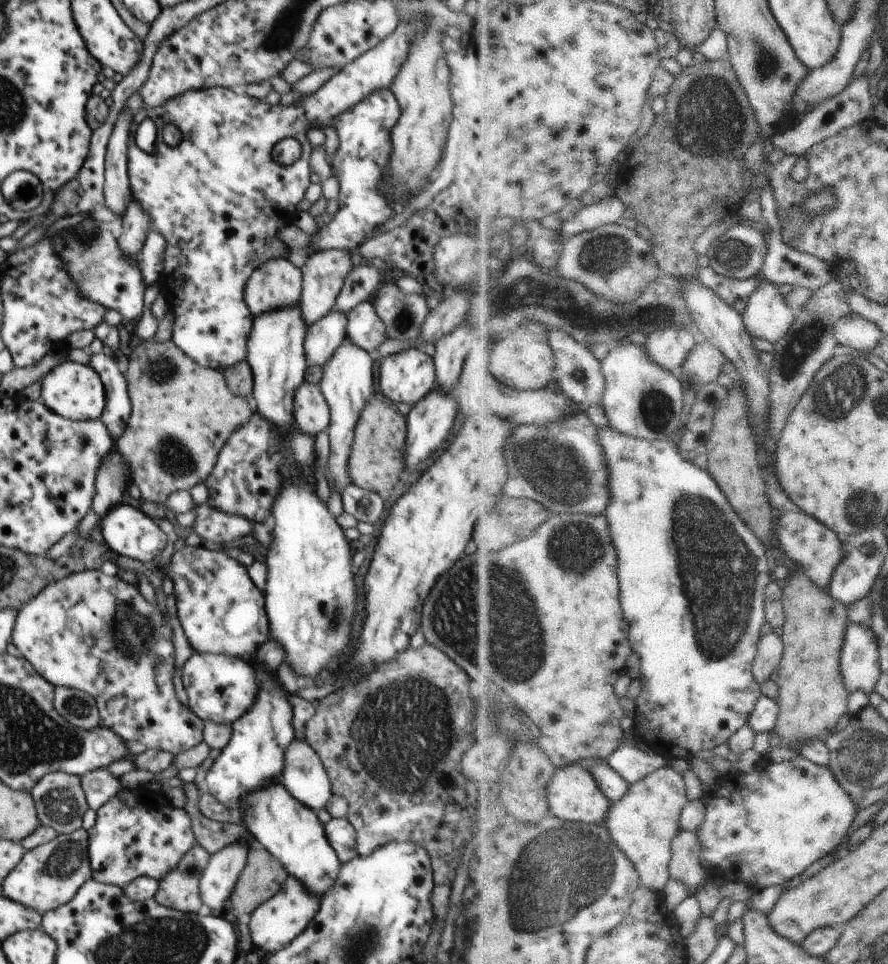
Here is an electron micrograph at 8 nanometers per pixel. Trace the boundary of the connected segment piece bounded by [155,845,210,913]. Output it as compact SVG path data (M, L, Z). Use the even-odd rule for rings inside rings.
M194 846L181 858L176 869L159 880L156 902L180 912L197 913L202 908L200 877L209 860L206 849Z

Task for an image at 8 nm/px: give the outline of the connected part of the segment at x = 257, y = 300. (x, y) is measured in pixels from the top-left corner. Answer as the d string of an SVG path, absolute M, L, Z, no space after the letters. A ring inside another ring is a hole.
M272 258L255 268L243 292L252 316L296 306L302 292L302 277L302 270L286 258Z

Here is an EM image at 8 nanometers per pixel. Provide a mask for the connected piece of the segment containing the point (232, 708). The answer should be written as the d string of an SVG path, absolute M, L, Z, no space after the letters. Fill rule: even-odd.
M194 651L182 666L182 682L188 695L190 710L204 722L232 724L254 706L258 694L258 678L250 661L227 654Z

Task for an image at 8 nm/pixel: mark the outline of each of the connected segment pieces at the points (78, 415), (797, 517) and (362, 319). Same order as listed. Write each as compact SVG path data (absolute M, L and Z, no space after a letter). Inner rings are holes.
M64 361L42 379L40 401L52 412L75 421L99 419L106 406L106 391L100 375L90 366Z
M783 512L776 526L781 547L788 557L802 565L815 584L828 590L844 558L844 544L838 534L816 517L804 512Z
M364 301L346 314L345 336L350 342L367 353L374 355L388 335L386 326L375 311L371 301Z

